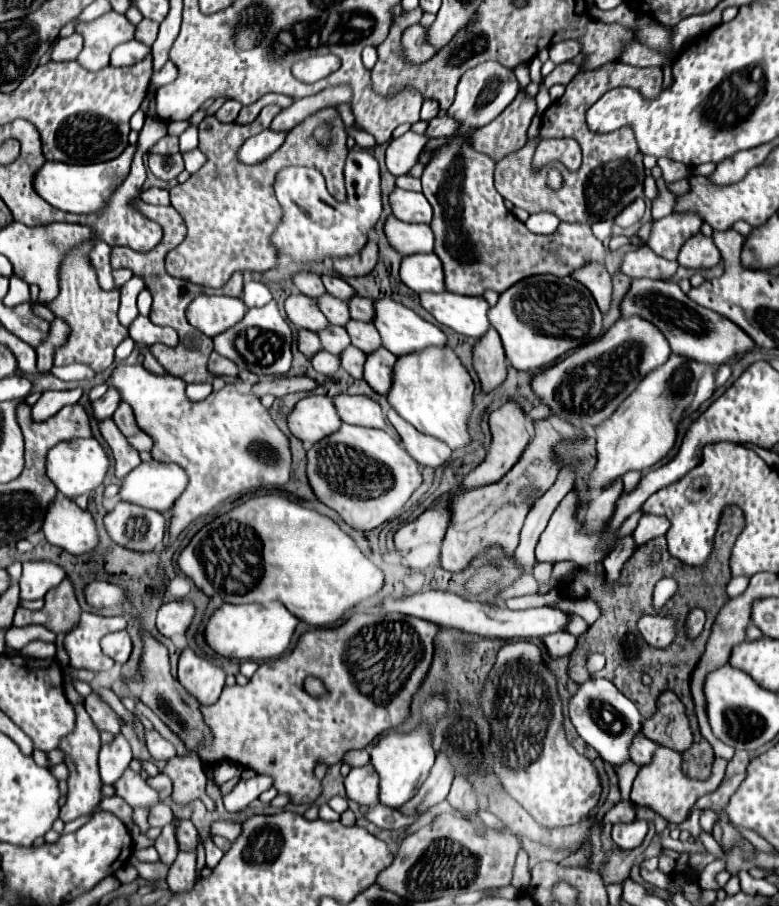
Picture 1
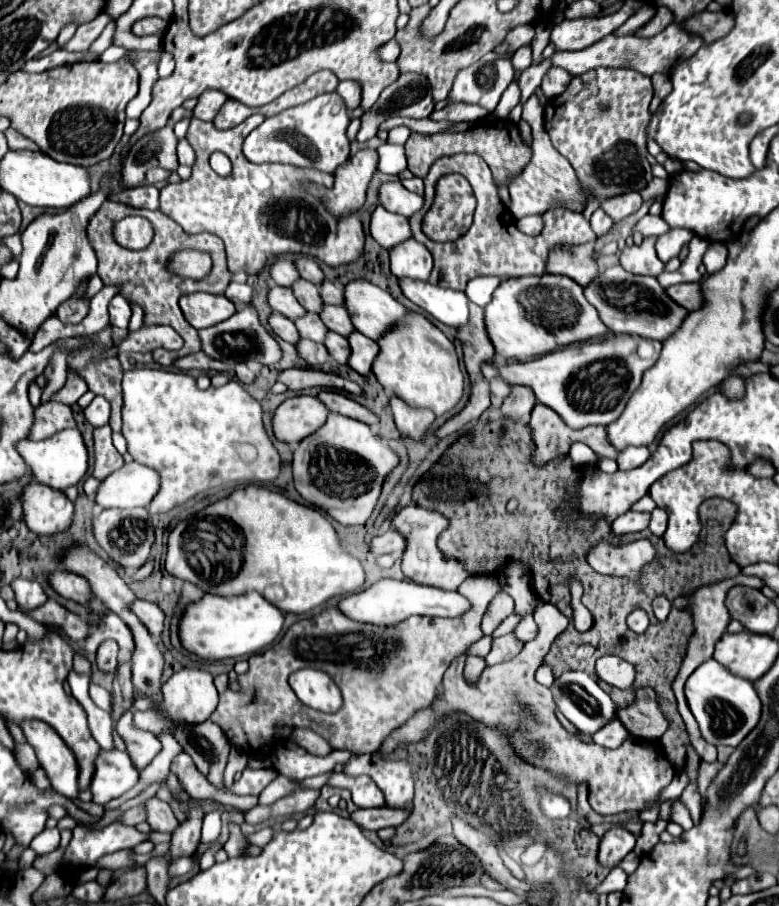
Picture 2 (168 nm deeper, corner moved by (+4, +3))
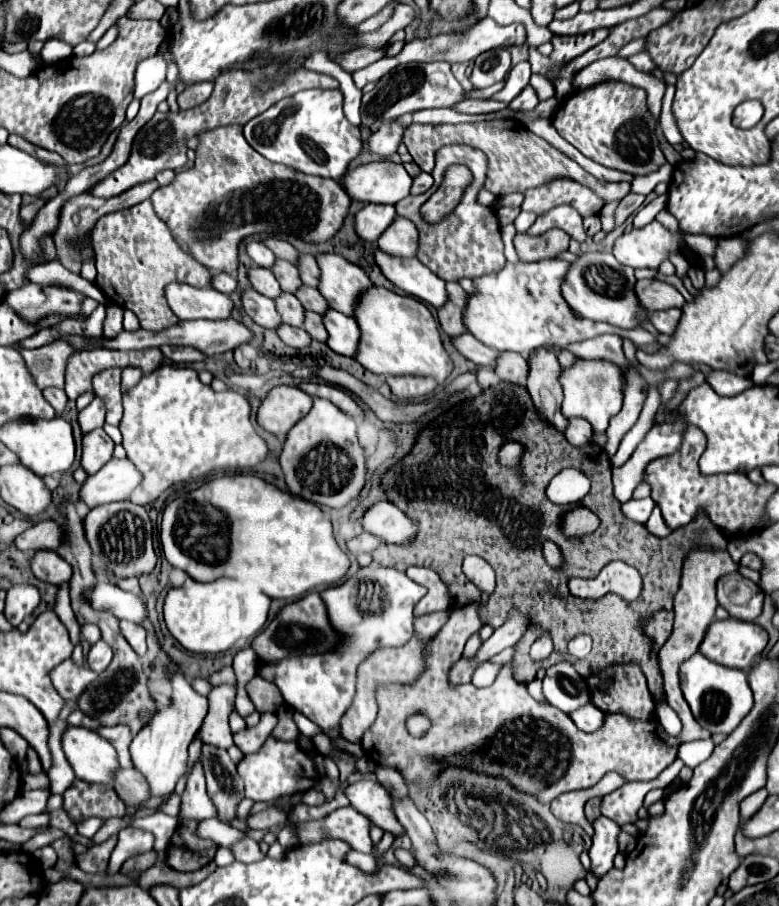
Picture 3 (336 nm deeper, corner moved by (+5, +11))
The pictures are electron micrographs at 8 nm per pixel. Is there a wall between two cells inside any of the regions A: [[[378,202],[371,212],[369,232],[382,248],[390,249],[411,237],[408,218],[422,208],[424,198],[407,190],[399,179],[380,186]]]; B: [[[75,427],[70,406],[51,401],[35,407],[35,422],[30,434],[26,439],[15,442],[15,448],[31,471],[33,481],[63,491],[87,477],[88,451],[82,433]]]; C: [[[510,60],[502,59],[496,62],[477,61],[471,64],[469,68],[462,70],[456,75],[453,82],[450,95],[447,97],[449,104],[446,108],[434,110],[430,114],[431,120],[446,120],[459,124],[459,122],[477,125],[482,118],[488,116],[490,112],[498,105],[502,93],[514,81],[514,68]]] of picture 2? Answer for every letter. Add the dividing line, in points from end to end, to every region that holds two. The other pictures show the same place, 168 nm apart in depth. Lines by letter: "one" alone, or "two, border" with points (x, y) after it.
A: two, border (379, 205), (388, 211), (399, 213), (407, 218)
B: two, border (74, 427), (60, 429), (42, 439), (36, 440), (26, 437)
C: two, border (449, 103), (458, 101), (478, 103), (491, 110)

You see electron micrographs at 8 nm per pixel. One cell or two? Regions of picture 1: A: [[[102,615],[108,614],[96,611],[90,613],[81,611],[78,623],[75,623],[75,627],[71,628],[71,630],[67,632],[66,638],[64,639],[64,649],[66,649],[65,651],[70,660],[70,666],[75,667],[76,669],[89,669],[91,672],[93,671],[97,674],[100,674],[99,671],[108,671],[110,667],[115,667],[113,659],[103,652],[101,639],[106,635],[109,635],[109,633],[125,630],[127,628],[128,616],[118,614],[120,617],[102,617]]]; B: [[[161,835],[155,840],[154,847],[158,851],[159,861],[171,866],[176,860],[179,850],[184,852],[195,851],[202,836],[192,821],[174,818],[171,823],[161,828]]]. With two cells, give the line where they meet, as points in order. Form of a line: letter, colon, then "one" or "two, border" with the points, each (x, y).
A: one
B: two, border (179, 819), (176, 830), (176, 840), (179, 849)

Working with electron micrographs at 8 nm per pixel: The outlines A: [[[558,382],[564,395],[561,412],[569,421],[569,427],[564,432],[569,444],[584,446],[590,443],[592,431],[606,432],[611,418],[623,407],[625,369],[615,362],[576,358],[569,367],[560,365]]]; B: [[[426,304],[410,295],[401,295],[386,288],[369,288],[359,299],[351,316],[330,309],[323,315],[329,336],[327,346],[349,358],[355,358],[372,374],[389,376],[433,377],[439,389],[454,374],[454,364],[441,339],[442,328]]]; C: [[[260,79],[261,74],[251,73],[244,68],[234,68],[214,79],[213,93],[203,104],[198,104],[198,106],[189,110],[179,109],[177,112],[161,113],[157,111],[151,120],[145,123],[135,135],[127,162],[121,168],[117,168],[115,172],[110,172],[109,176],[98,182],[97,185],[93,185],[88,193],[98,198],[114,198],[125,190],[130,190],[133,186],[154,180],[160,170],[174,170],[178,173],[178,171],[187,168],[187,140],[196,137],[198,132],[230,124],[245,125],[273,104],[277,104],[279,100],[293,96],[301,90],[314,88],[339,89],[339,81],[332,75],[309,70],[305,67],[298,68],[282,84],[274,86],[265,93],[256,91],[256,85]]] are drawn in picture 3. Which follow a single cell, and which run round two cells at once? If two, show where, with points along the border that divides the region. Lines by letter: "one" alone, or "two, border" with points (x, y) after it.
A: two, border (568, 419), (574, 416), (583, 417), (594, 430)
B: two, border (352, 314), (359, 329), (359, 341), (355, 357)
C: one

